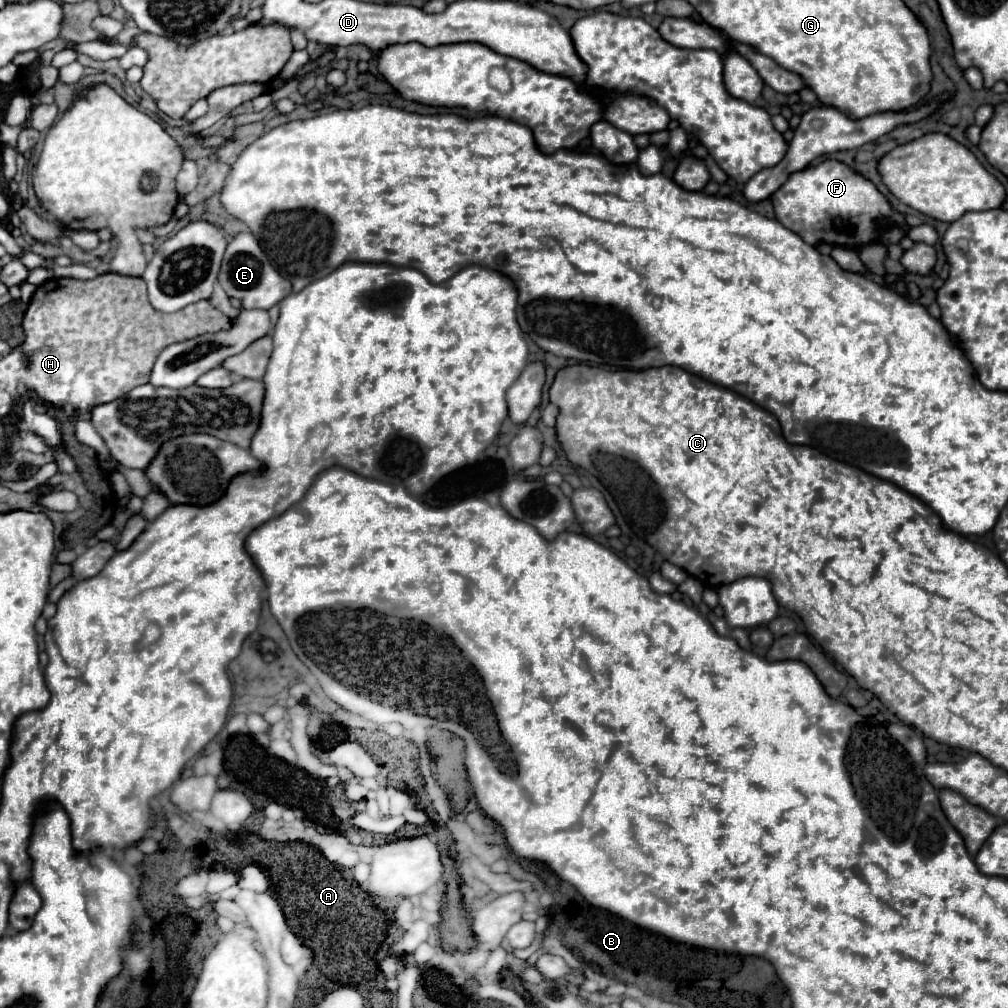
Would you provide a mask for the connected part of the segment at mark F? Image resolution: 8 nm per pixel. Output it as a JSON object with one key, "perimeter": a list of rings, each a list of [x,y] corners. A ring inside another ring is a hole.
{"perimeter":[[[823,161],[811,169],[793,173],[781,187],[781,203],[775,205],[777,221],[795,231],[805,243],[817,245],[819,241],[827,241],[849,249],[873,241],[879,229],[887,225],[891,213],[891,203],[875,185],[839,161]]]}

